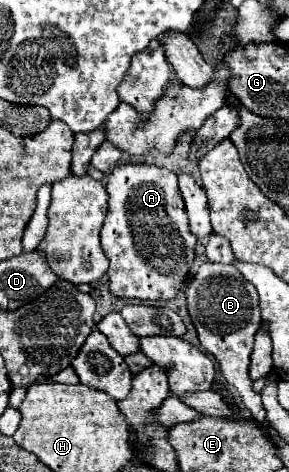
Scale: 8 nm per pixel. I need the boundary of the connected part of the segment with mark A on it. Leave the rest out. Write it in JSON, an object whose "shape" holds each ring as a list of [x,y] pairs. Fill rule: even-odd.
{"shape":[[[119,165],[107,175],[109,213],[101,229],[101,247],[109,257],[109,291],[119,299],[149,299],[169,301],[191,277],[195,261],[195,243],[189,229],[189,219],[181,191],[177,187],[177,175],[155,165]]]}

